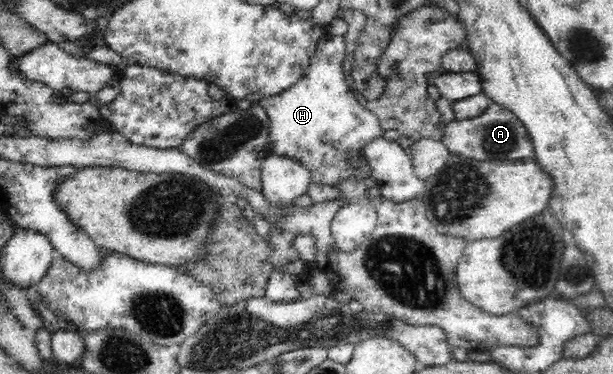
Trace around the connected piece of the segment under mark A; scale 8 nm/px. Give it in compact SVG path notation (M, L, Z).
M491 102L486 111L477 118L454 120L445 123L446 130L443 131L442 141L450 154L458 154L463 158L507 160L518 158L535 159L536 152L533 139L529 137L529 131L518 119L518 116L500 103Z

